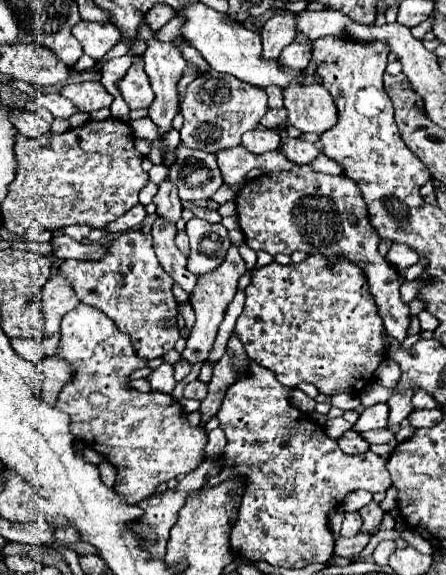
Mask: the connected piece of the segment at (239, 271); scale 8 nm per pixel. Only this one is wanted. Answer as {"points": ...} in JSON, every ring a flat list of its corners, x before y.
{"points":[[233,244,233,246,229,248,223,264,221,264,219,268,207,272,207,274,203,274,203,276,199,276,197,288,195,288,193,294,191,294,191,306,193,306,193,310,195,310,195,314,197,314,197,322,195,322,195,326,193,326,189,338,187,338,187,348,181,352,181,358,189,360,191,364,197,364,197,362,207,360,207,354,209,354,213,342,215,342,215,336,217,336,217,328,219,328,219,324,221,324,221,320,223,320,225,308,227,308,229,302,233,300,233,296,235,296,235,292,237,292,237,282,239,282,239,278,241,278,245,272,247,272,245,260,243,260,241,254,239,254,239,246]]}

